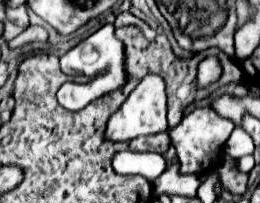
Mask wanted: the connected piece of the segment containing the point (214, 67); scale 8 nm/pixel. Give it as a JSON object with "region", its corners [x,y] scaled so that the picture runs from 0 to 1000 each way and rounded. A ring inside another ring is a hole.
{"region":[[[788,286],[773,315],[765,315],[765,424],[796,424],[827,394],[842,394],[850,374],[850,315],[835,286]]]}

